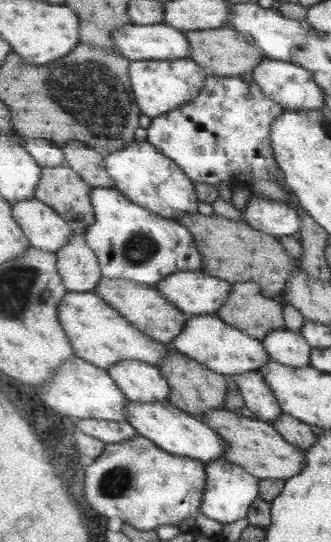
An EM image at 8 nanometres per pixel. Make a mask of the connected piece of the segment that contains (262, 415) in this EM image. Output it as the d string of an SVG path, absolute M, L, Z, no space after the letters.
M258 371L229 376L230 382L235 382L244 396L246 407L255 414L256 419L272 423L283 416L283 408L269 388L265 377Z

